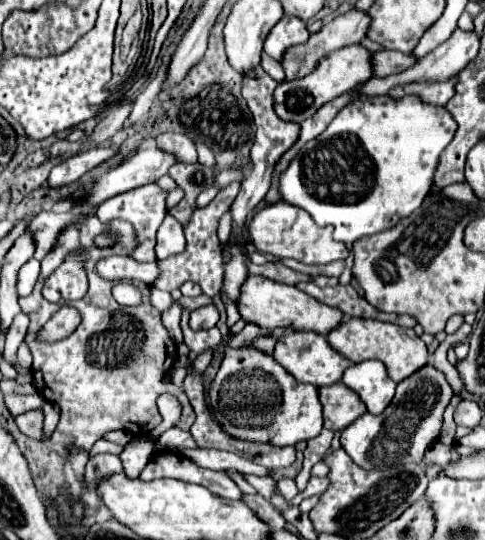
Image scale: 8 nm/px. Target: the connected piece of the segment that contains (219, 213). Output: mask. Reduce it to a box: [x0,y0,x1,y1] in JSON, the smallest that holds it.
[155,183,239,295]

